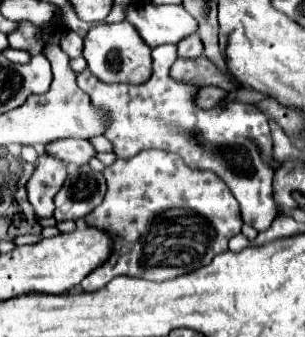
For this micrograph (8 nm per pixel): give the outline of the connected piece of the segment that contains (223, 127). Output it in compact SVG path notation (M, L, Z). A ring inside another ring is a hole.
M161 45L152 49L151 56L151 79L143 85L106 84L88 69L76 74L79 88L91 97L95 107L107 113L103 135L111 141L113 153L121 159L129 159L143 149L179 153L193 169L209 169L223 179L241 205L243 221L257 231L265 231L277 215L271 185L273 169L267 165L273 149L267 117L257 105L239 101L217 105L215 109L197 107L195 97L199 87L171 77L171 65L177 59L177 45Z

